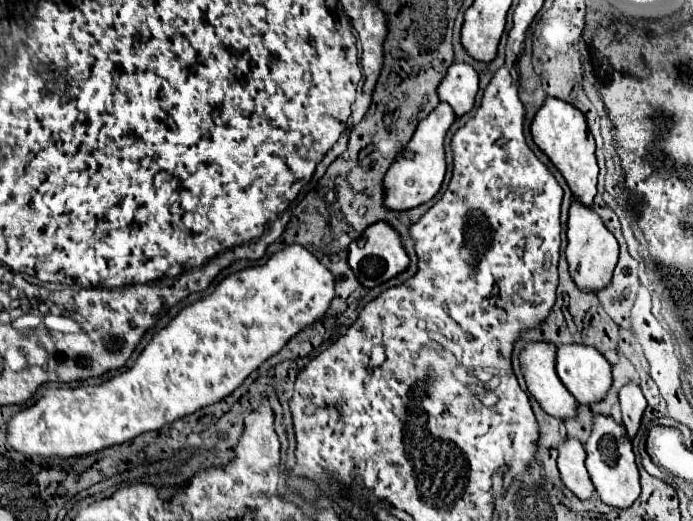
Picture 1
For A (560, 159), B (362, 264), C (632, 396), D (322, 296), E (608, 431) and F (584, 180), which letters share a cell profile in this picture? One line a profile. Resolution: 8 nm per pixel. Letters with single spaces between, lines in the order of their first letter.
A F
B
C
D
E

